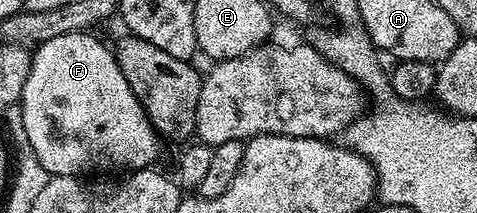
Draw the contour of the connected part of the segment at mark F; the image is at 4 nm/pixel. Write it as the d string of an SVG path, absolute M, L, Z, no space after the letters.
M89 31L65 32L60 34L60 38L52 38L44 41L43 44L37 45L30 58L28 82L24 82L24 90L20 101L24 114L24 131L28 133L28 142L32 142L32 150L36 150L36 158L40 158L40 166L44 166L44 170L49 172L51 176L77 176L82 178L87 174L126 174L131 170L151 167L155 163L154 159L158 156L160 137L154 131L144 106L136 98L136 94L132 94L132 86L128 86L128 78L124 78L111 45L108 46L104 41L97 40L96 37L90 35L94 34Z

